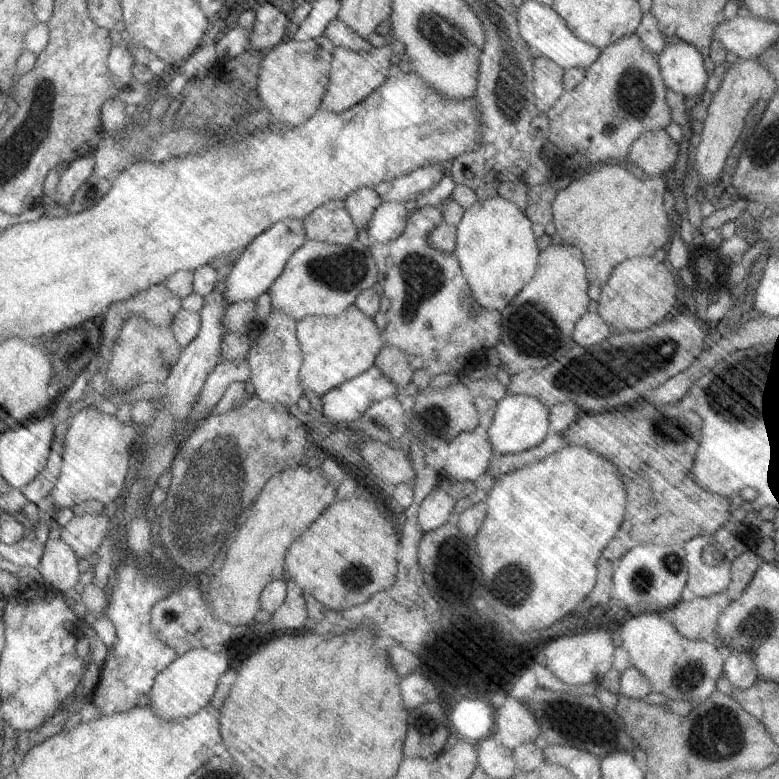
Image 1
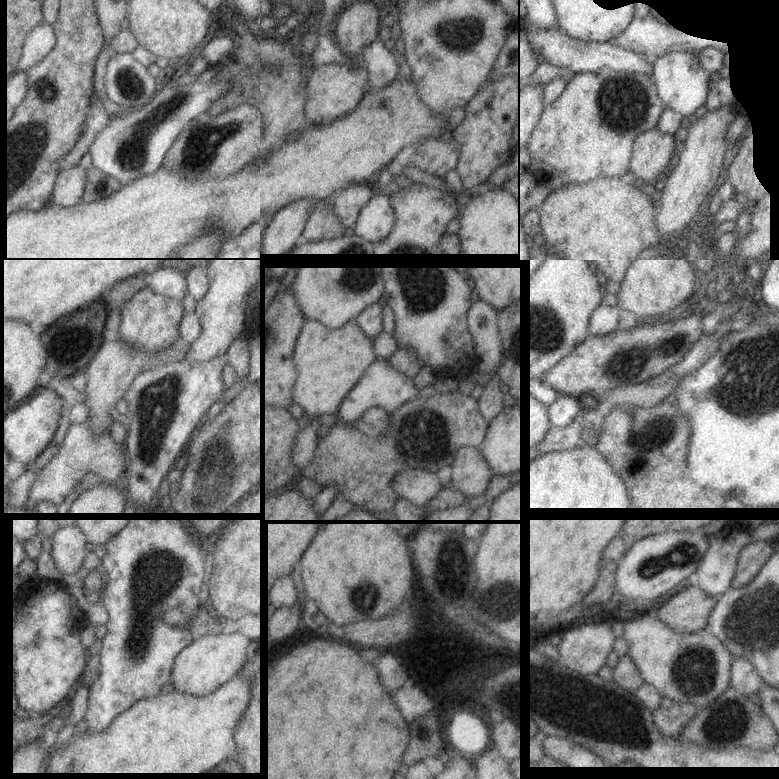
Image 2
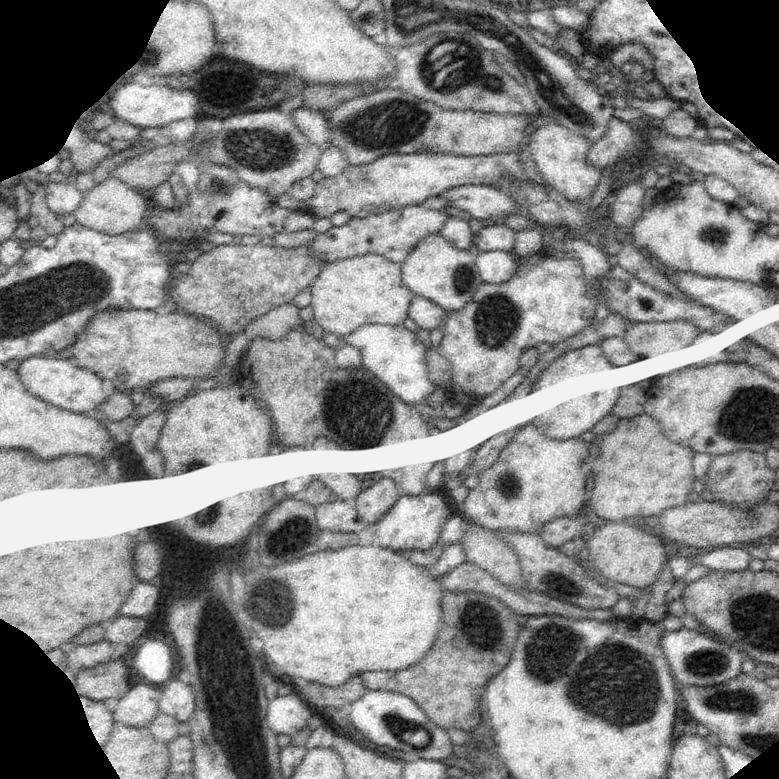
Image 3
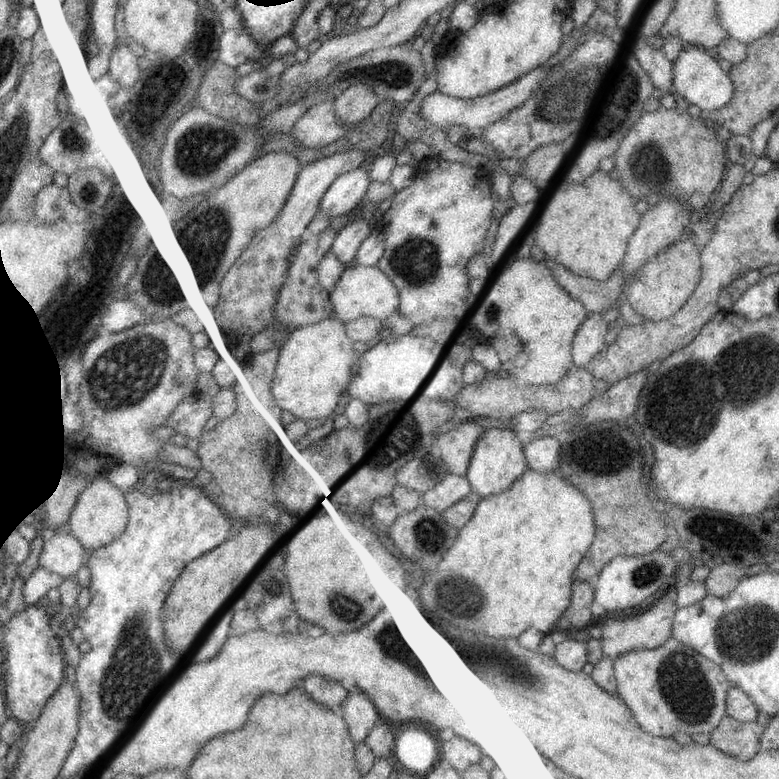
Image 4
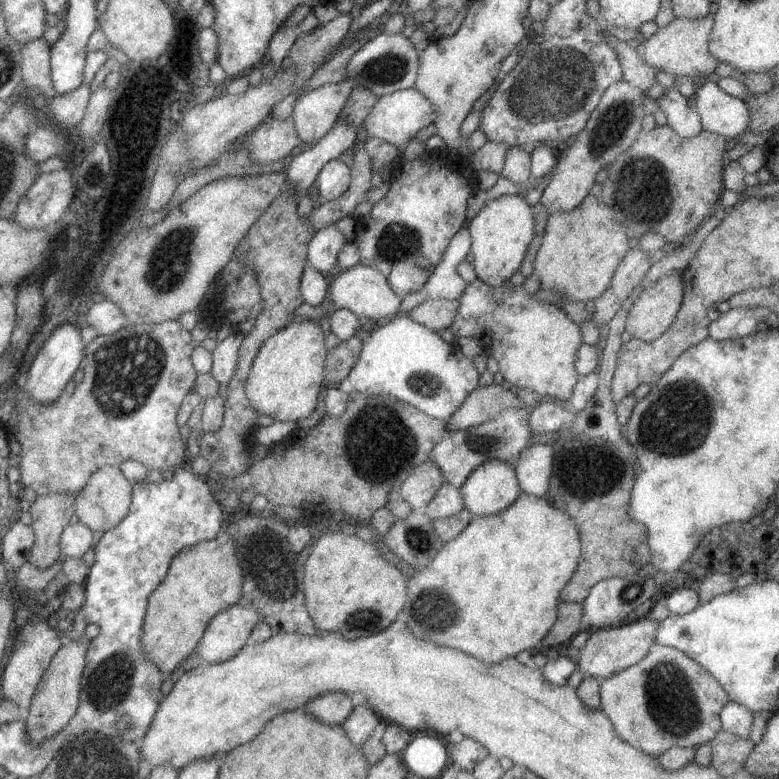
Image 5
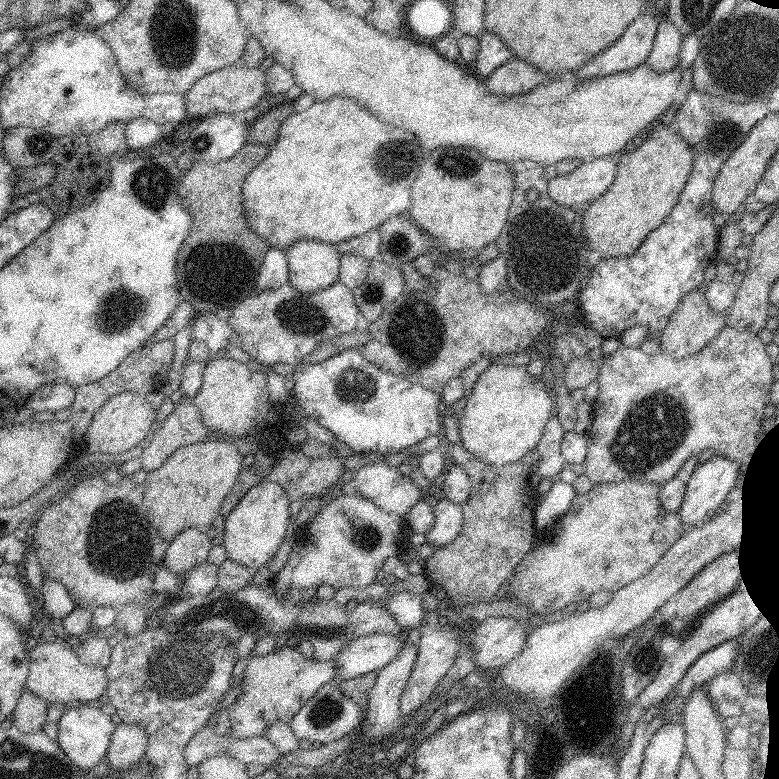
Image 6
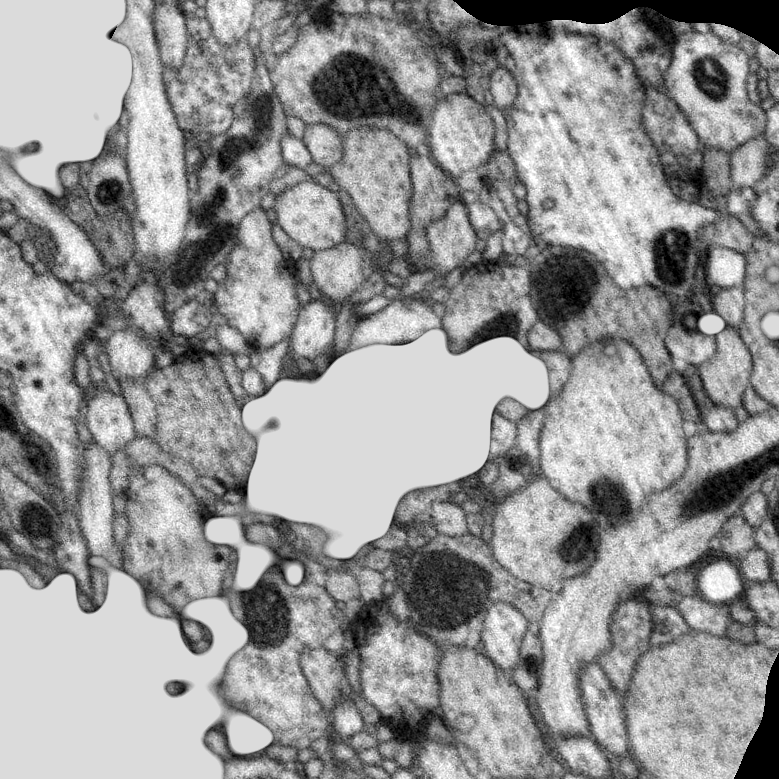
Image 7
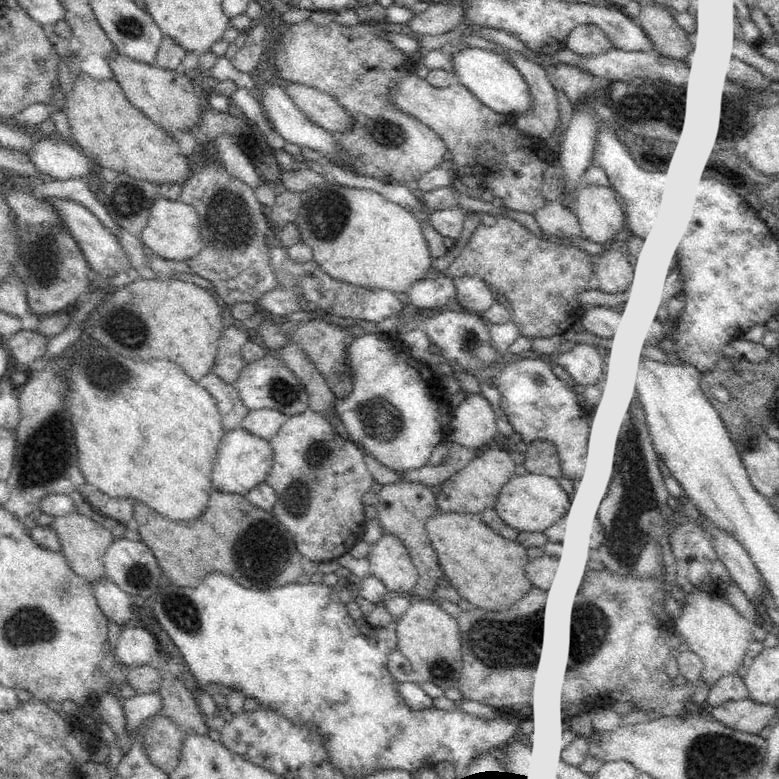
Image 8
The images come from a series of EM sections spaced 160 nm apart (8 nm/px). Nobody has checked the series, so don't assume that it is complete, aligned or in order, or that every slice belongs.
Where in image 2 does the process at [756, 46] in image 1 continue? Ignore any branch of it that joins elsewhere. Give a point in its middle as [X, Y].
[653, 38]

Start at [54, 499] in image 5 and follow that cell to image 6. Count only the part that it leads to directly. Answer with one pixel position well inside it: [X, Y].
[767, 262]

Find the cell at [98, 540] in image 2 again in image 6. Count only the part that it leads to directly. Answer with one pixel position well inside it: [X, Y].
[693, 324]

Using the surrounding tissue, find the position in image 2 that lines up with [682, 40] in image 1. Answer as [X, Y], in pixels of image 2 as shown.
[673, 40]

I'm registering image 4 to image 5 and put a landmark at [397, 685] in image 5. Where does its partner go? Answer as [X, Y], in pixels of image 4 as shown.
[377, 685]

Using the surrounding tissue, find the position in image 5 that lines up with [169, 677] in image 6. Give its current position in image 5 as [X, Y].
[562, 71]

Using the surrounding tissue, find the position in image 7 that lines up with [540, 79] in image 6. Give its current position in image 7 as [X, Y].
[622, 644]

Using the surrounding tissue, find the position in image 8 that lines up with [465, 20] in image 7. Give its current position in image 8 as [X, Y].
[487, 748]

